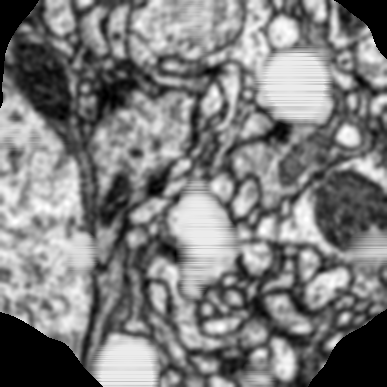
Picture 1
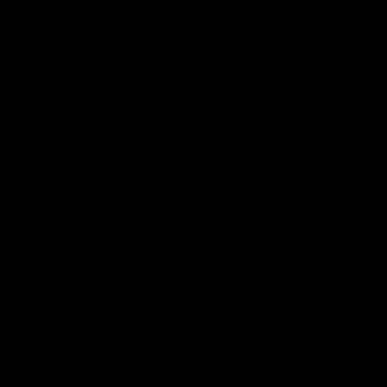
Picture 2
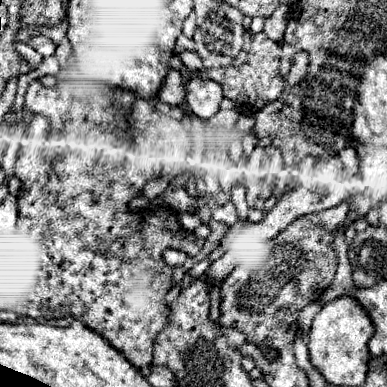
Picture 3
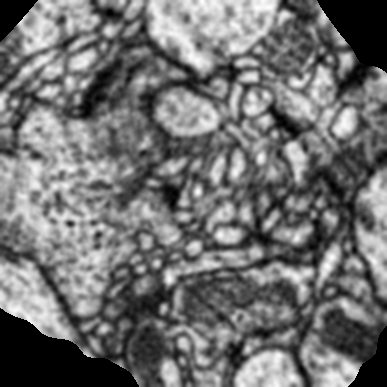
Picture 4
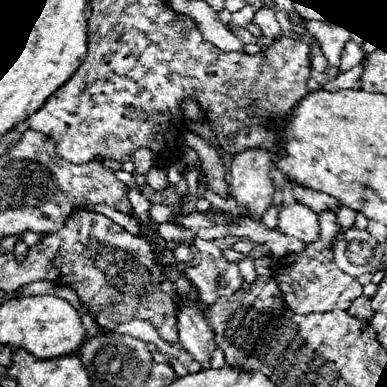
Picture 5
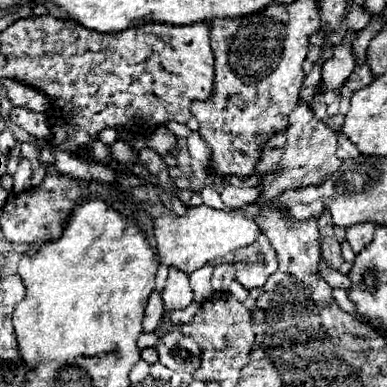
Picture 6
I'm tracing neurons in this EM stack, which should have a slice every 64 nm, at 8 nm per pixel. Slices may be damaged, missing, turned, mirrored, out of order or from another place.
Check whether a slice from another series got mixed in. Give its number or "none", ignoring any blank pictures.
1

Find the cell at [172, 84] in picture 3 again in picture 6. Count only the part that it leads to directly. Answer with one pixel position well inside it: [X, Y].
[154, 311]

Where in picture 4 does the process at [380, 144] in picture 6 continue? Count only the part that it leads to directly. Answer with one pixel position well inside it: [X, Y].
[261, 386]

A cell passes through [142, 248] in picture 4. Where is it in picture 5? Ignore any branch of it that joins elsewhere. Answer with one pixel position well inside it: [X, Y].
[143, 160]

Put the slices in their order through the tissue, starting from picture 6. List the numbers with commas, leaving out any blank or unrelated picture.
6, 5, 3, 4

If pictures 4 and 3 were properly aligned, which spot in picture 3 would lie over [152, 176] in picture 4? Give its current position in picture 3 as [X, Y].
[154, 195]

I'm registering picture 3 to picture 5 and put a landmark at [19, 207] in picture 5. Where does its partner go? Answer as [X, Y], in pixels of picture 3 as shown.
[226, 371]

